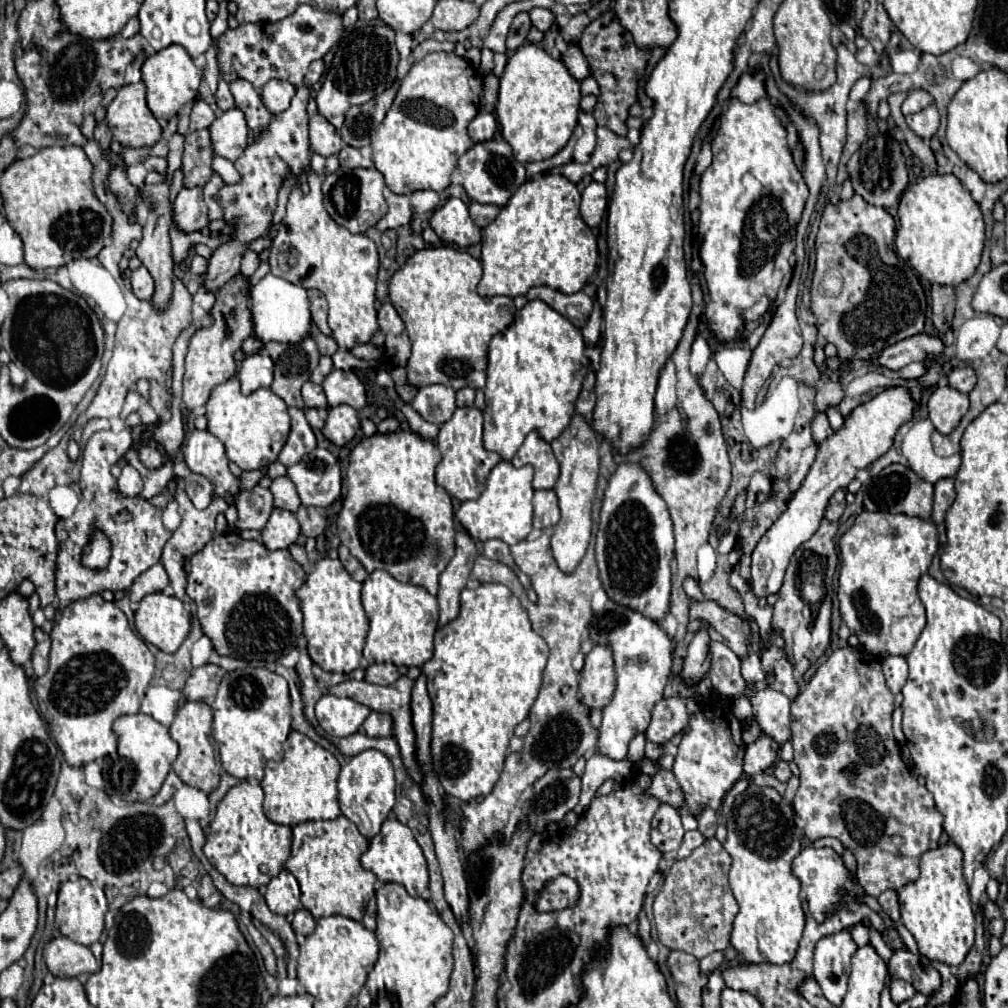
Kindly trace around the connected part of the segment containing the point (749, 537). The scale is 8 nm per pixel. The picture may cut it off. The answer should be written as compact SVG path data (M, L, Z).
M767 495L767 499L761 505L755 505L753 509L747 509L739 515L739 531L737 537L743 539L743 549L741 549L741 575L749 581L749 563L751 563L751 551L755 549L757 541L763 537L763 533L777 521L777 517L783 513L787 503L777 501L771 495Z

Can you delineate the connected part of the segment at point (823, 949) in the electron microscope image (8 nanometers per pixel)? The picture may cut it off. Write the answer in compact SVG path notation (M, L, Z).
M847 931L823 937L815 949L813 975L829 1003L841 1007L847 992L851 958L855 953L855 941Z

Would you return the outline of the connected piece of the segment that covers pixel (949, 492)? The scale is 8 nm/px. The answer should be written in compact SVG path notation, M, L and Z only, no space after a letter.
M945 477L935 483L935 503L933 503L933 515L931 519L935 523L943 523L945 511L955 501L955 477Z

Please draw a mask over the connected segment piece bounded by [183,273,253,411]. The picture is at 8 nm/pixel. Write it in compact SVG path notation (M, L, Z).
M243 273L233 275L221 289L217 289L217 299L209 315L213 317L213 323L209 327L201 327L193 333L189 341L189 351L185 357L185 379L183 379L183 403L187 409L195 409L205 405L209 399L209 393L215 385L235 377L237 361L235 351L241 349L243 341L253 333L253 315L249 307L249 293L251 293L251 281Z

